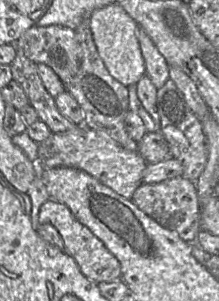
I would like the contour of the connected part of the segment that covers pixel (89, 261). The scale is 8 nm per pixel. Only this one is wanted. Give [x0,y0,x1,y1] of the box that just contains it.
[39,200,121,284]

